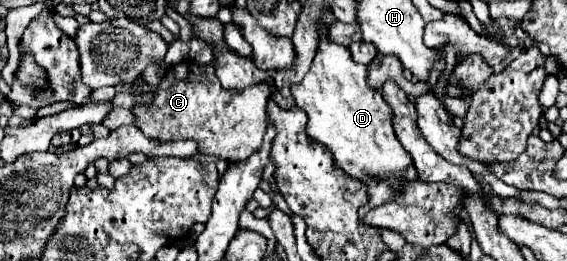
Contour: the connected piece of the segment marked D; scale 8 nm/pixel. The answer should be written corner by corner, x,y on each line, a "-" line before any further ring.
318,23
318,37
318,51
314,55
310,71
300,83
290,85
292,97
296,105
308,115
306,135
310,135
310,141
326,147
342,171
368,185
370,203
360,209
364,217
368,209
382,205
394,197
394,191
386,183
374,183
370,177
390,177
392,171
402,173
408,165
412,165
412,159
394,133
392,111
384,101
382,91
374,91
374,87
366,83
366,65
354,63
348,47
332,43
328,39
326,25

